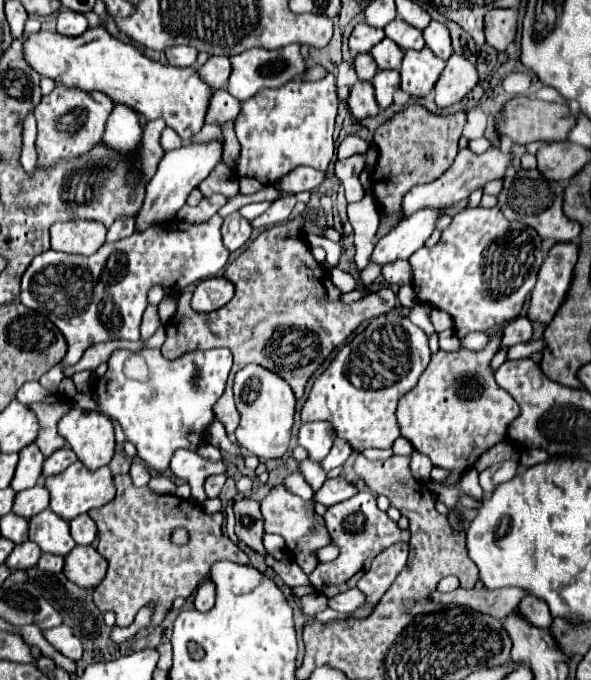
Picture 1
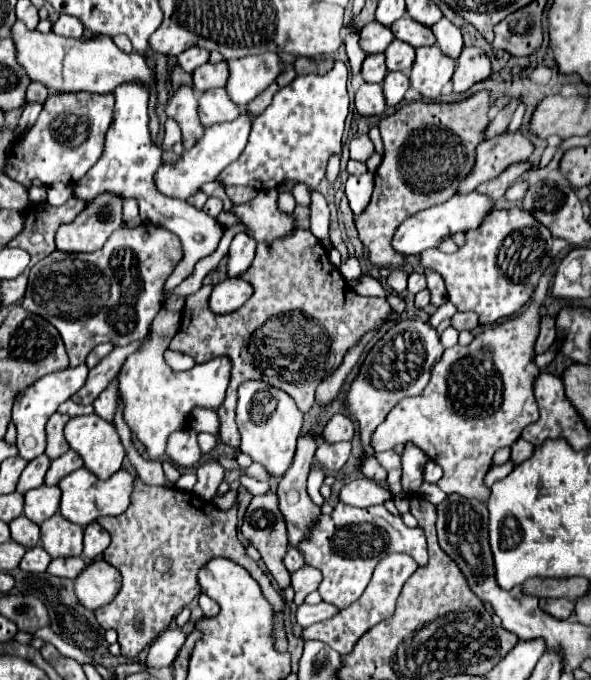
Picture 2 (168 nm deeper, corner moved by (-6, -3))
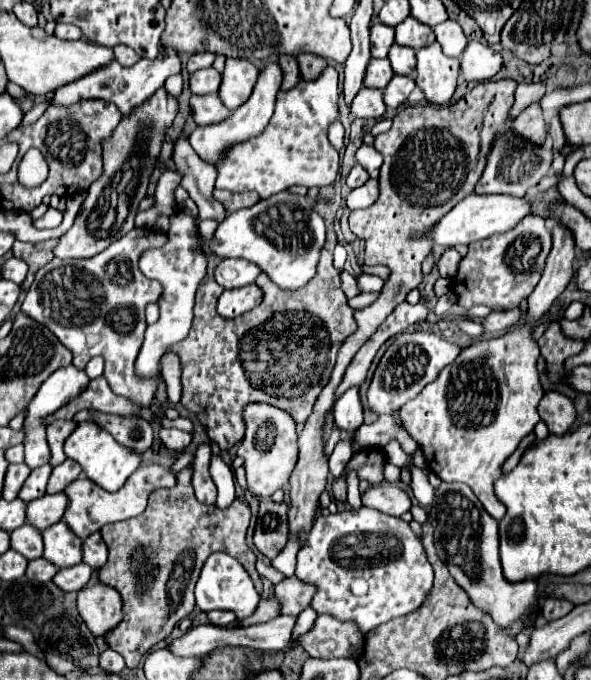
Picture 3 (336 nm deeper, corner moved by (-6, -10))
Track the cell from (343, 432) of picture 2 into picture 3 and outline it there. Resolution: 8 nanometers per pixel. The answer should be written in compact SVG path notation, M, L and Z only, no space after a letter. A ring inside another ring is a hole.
M359 387L347 389L339 401L335 403L335 425L343 431L357 431L357 427L363 425L363 405L359 397Z

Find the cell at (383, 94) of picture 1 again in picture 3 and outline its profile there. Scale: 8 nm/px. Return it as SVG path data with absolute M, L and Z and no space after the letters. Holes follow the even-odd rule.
M395 75L391 81L389 81L389 85L385 87L385 103L387 103L387 107L393 107L393 109L397 109L397 107L401 107L405 101L407 101L407 97L409 97L409 93L415 89L415 81L411 79L411 77L401 77L401 75Z

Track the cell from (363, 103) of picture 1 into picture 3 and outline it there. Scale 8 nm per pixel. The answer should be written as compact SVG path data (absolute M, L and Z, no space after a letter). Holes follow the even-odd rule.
M363 87L359 95L355 97L355 103L351 105L351 111L355 117L361 119L381 119L385 115L385 103L383 103L383 91L381 89L367 89Z

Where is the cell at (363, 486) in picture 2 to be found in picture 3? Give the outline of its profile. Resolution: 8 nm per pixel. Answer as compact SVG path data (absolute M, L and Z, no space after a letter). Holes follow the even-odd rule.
M391 483L373 485L361 497L363 497L363 505L379 509L379 511L383 511L387 515L395 515L395 517L401 517L403 513L407 513L411 509L409 493Z

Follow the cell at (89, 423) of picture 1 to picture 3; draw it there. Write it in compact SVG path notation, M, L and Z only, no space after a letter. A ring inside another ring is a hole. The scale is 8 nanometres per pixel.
M85 421L79 423L77 429L67 437L65 441L65 455L73 461L77 461L83 469L83 473L95 481L97 485L101 485L107 491L117 491L125 485L125 481L141 467L141 453L131 451L129 447L117 443L113 439L113 435L105 429L101 429L97 423L93 421Z

